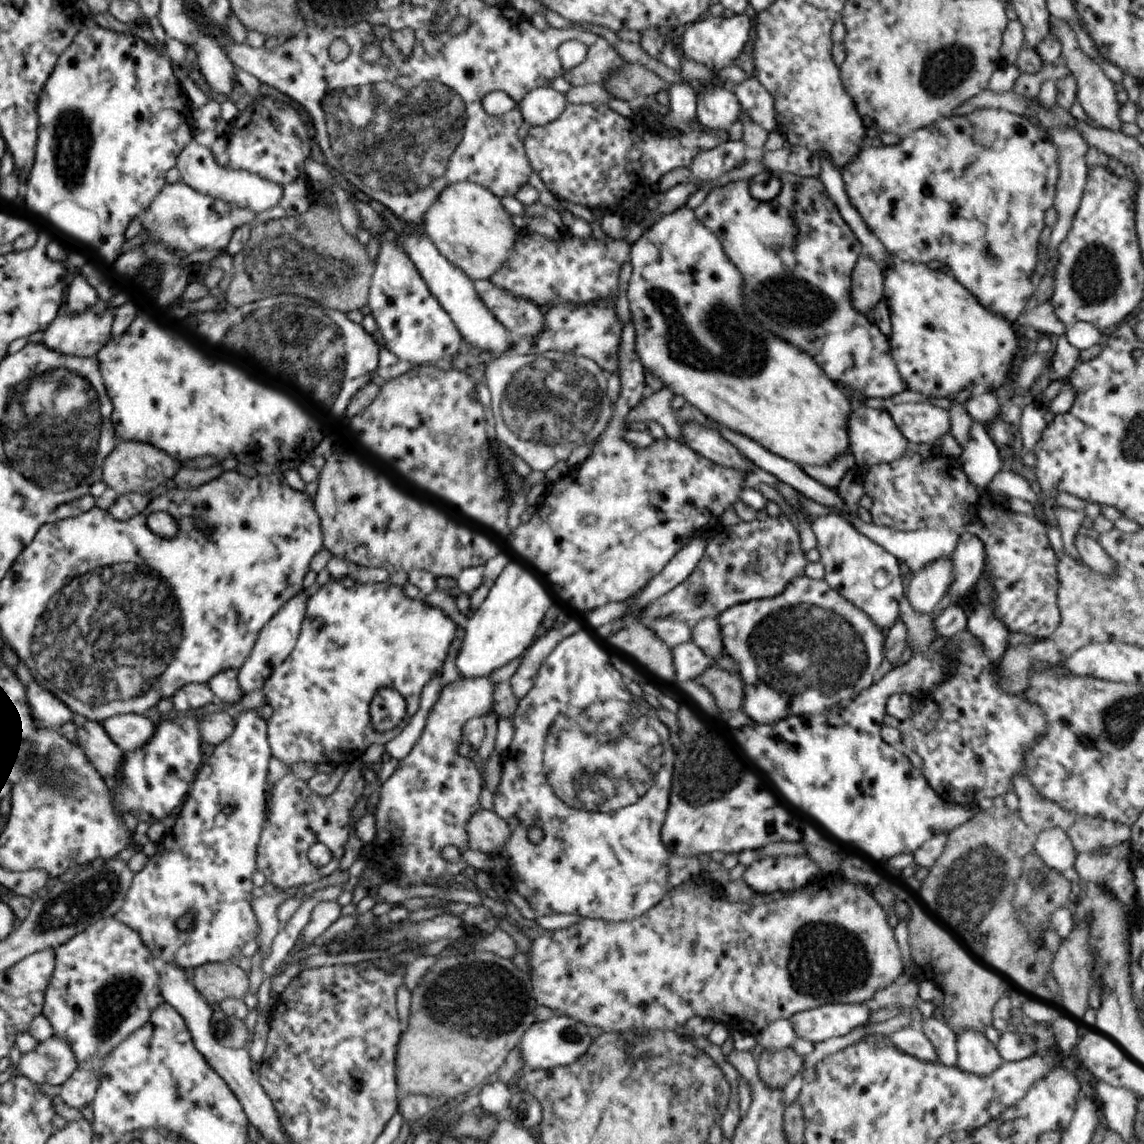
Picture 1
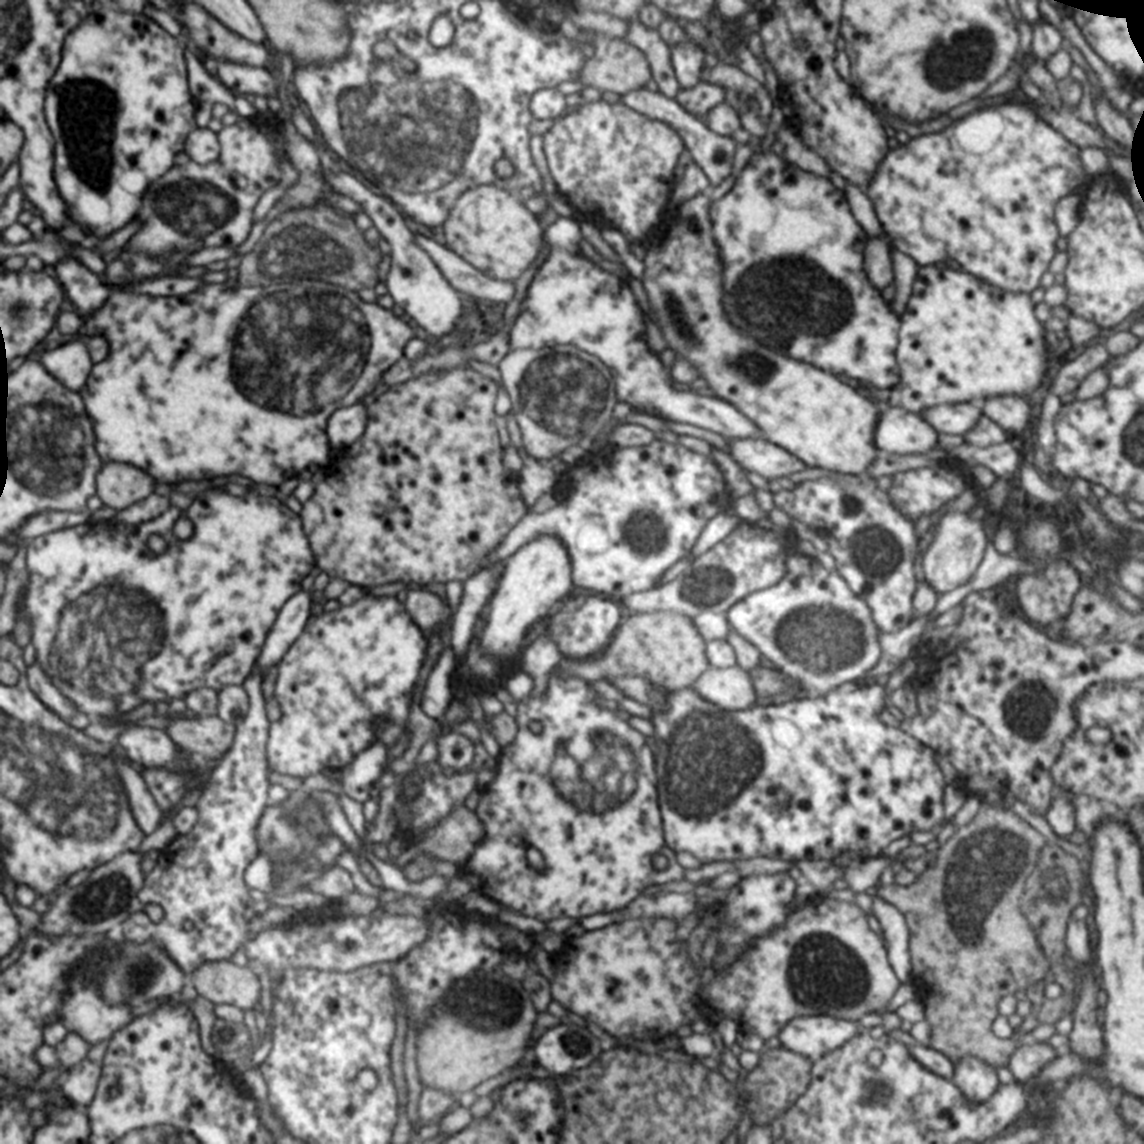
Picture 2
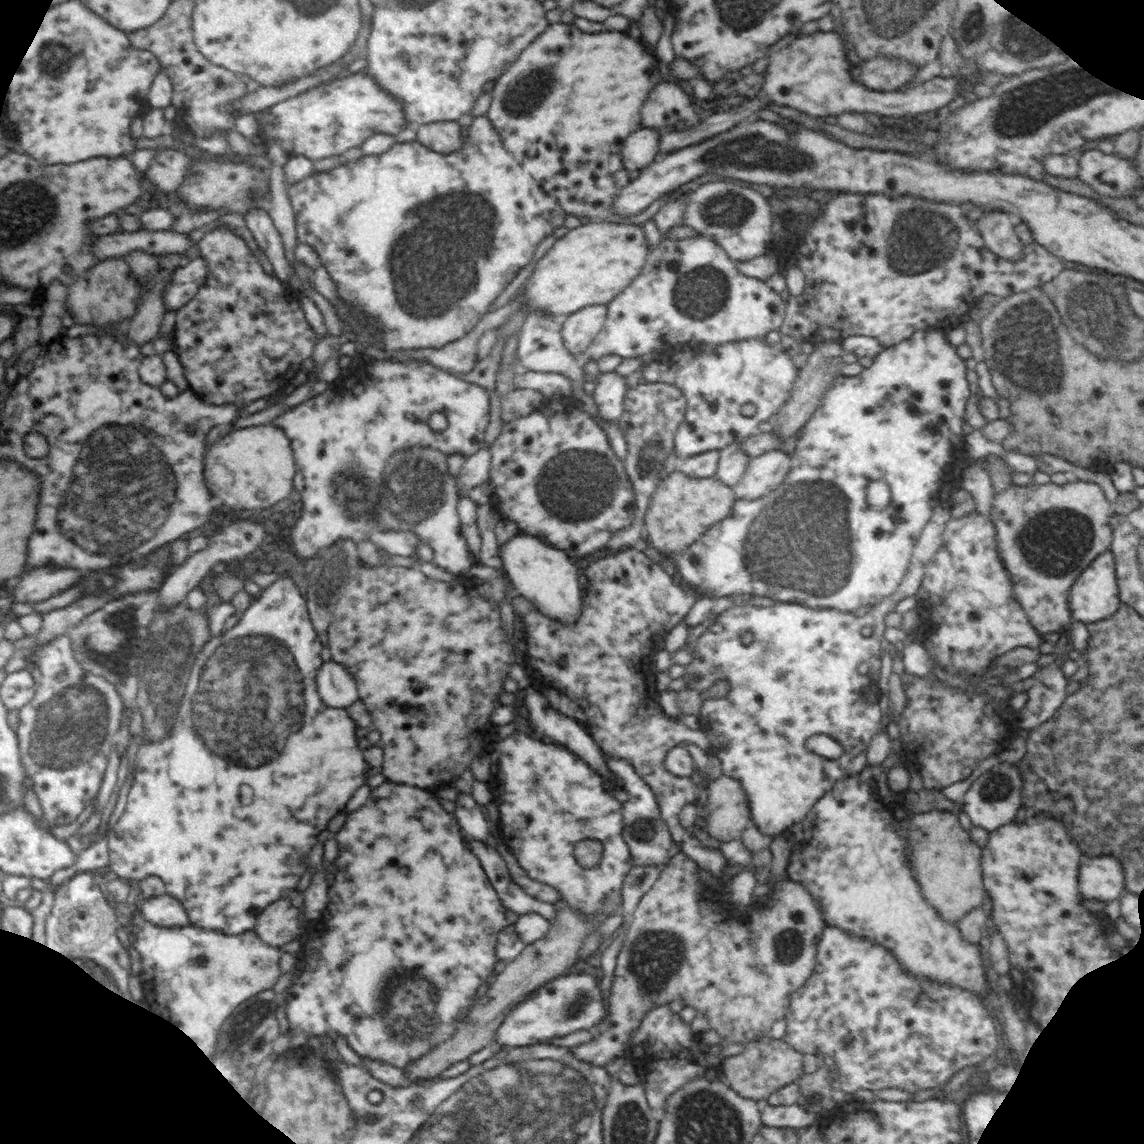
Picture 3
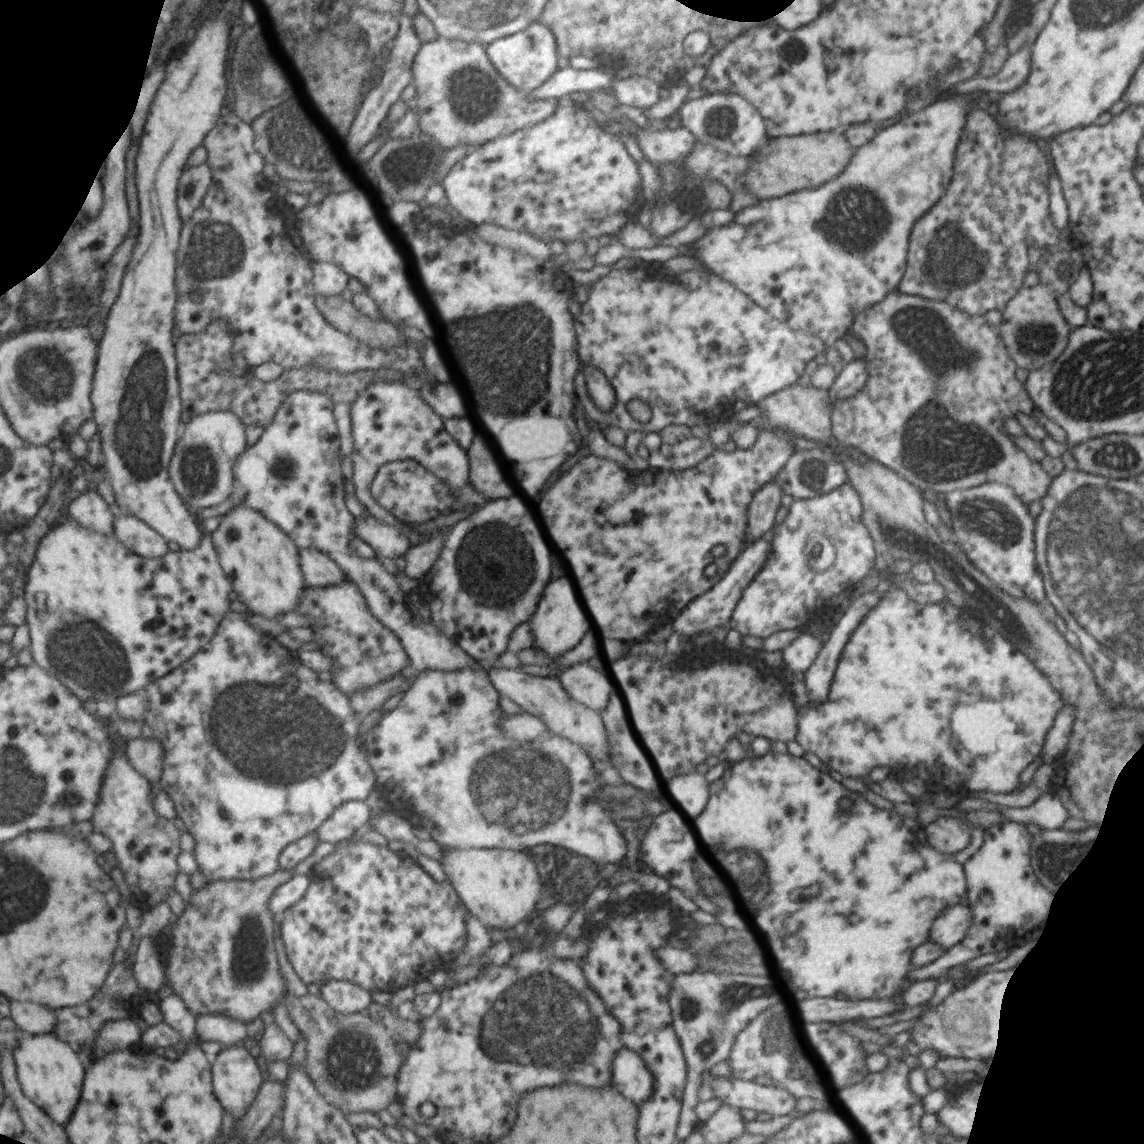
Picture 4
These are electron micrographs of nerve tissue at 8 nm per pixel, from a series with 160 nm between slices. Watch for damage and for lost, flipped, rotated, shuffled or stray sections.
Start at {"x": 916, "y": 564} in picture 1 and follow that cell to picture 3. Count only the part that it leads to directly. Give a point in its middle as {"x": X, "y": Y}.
{"x": 343, "y": 439}

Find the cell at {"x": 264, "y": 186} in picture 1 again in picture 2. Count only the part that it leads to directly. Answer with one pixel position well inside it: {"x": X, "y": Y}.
{"x": 203, "y": 148}

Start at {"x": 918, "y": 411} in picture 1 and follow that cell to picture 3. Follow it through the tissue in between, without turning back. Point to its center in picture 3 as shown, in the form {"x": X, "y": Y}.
{"x": 641, "y": 149}

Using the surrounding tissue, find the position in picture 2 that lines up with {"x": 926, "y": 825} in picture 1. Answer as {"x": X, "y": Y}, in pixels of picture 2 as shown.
{"x": 936, "y": 812}

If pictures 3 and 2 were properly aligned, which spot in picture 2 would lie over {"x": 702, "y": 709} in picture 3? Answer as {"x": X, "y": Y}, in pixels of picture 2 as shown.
{"x": 516, "y": 752}

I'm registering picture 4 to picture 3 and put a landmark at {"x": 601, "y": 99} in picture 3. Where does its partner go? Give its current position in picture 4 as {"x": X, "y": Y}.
{"x": 102, "y": 592}

